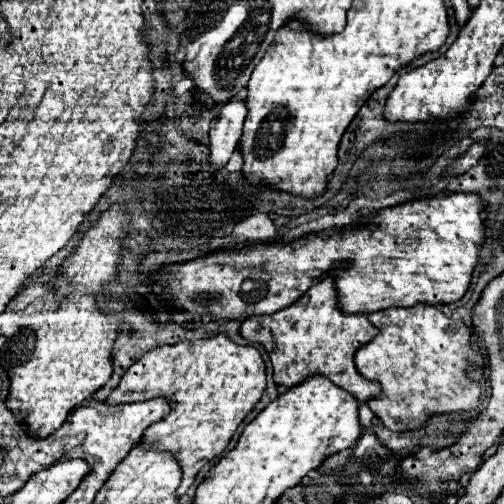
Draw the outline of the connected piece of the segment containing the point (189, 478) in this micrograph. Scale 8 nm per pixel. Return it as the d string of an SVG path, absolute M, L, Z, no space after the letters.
M218 333L206 339L190 339L180 341L176 345L158 345L142 355L126 373L120 385L112 391L112 395L106 399L108 403L132 403L132 401L146 401L152 397L168 397L172 403L172 411L158 423L146 429L142 443L150 445L154 443L158 449L166 449L182 465L182 483L178 487L178 495L184 495L186 489L194 483L196 473L212 459L220 457L226 449L228 441L236 433L238 425L244 421L244 417L254 409L254 405L260 401L262 393L266 389L266 367L262 361L262 355L256 347L250 345L236 345L226 333Z

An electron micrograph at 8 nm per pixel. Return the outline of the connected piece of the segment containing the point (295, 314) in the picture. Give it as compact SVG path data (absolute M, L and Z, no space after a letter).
M328 275L308 289L296 303L280 309L274 315L252 315L242 321L240 333L244 339L264 345L274 367L274 381L284 387L294 387L310 375L326 375L332 383L350 391L358 401L366 401L380 393L380 383L364 379L356 365L354 353L378 335L378 329L368 321L366 313L344 313L338 307L336 277Z

